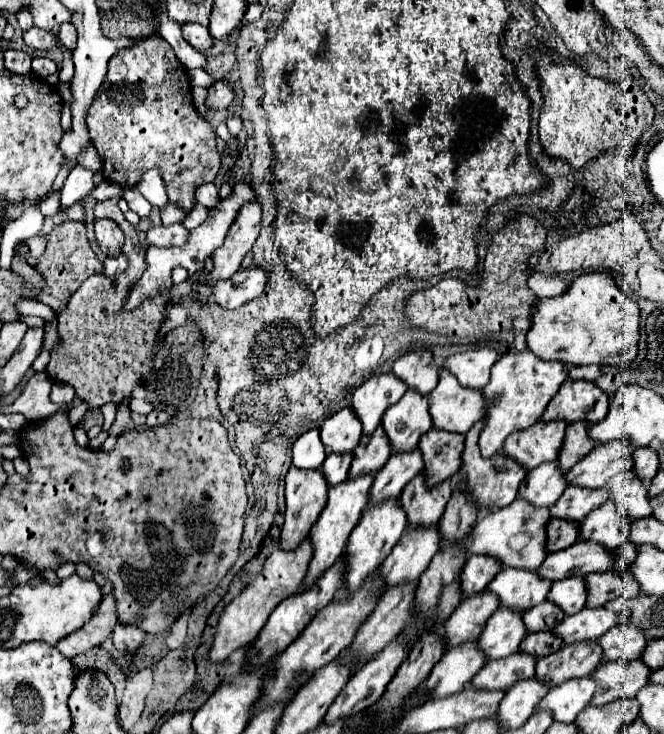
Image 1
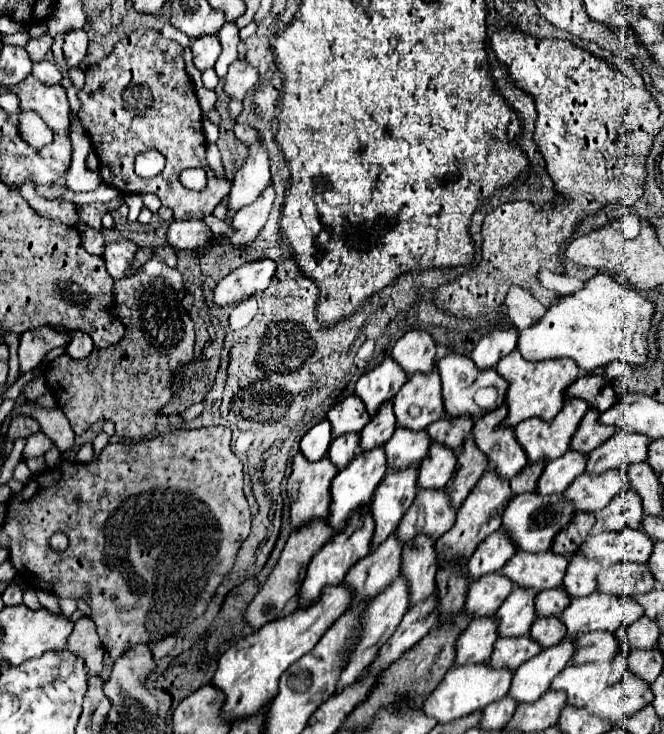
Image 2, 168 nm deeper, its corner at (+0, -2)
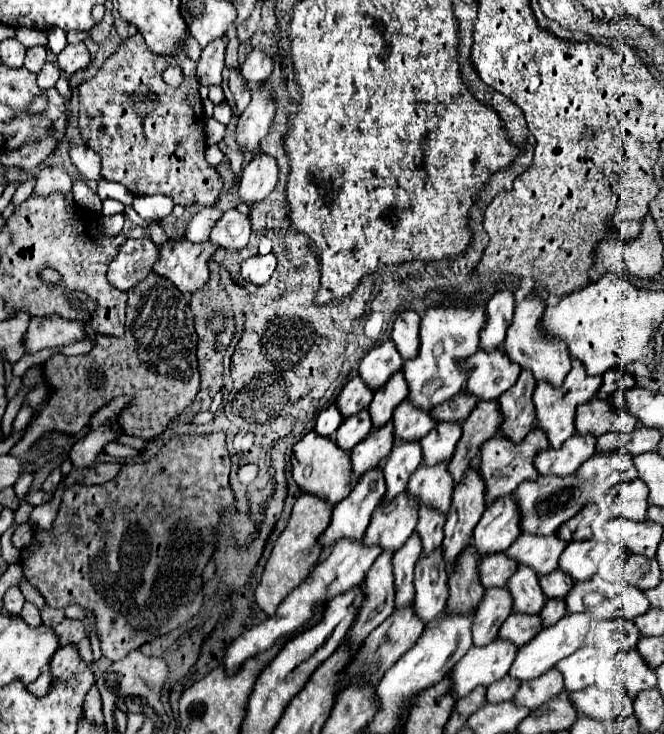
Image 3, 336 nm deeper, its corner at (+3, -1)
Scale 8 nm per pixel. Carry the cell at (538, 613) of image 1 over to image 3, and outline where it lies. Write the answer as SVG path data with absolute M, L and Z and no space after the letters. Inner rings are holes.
M561 569L559 571L553 571L551 575L541 575L539 577L539 583L541 583L541 589L543 593L553 599L553 597L565 597L569 593L569 589L573 587L573 579L569 575L565 575Z

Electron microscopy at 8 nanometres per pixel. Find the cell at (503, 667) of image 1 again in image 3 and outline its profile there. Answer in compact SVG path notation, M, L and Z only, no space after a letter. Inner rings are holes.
M511 613L505 623L499 629L499 637L501 639L509 639L511 643L515 643L517 647L525 645L529 639L533 639L533 635L537 635L541 631L541 617L539 615L521 615L521 613Z

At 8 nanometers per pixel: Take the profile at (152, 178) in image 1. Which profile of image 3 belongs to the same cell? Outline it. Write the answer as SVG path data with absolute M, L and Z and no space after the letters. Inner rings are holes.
M137 195L133 201L133 209L143 219L163 219L173 211L173 199L167 195Z

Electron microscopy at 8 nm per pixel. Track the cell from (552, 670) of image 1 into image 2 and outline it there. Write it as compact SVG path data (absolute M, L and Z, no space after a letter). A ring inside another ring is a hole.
M592 632L580 634L574 638L576 652L572 656L572 664L588 664L588 662L606 662L612 660L618 652L616 634L612 632Z

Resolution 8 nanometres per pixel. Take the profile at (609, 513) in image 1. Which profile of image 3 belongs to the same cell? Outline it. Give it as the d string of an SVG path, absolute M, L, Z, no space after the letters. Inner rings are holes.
M641 479L617 483L609 491L609 509L615 517L627 517L633 521L647 519L647 487Z

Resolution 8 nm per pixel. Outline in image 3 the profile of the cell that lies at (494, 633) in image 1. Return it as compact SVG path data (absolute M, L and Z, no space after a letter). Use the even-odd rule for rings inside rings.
M527 565L517 567L513 577L509 579L507 589L513 595L513 611L535 615L541 611L541 607L547 601L543 589L539 585L539 575Z

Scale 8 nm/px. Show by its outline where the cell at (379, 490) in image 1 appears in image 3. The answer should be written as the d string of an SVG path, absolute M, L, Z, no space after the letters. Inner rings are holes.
M405 399L393 413L393 425L395 441L419 441L437 425L437 421L433 421L429 411L419 411L413 403L409 403L409 399Z

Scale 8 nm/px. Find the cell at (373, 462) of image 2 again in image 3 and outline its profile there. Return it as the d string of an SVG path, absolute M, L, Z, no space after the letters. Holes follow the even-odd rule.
M393 421L371 431L367 439L363 439L357 447L351 449L353 479L369 471L369 467L377 467L389 455L391 447L393 447Z

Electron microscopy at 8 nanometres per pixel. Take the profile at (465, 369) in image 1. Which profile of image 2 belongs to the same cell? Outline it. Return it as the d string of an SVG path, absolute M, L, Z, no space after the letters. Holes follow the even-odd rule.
M506 326L496 328L478 342L470 358L474 360L478 370L494 368L502 356L506 356L516 348L516 340L518 340L518 332L514 328L506 328Z

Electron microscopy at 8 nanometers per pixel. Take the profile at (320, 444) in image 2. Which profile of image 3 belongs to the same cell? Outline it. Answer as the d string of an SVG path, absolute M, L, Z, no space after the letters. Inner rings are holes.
M333 403L325 411L321 411L317 425L315 425L315 431L323 437L331 437L333 431L337 431L337 427L341 425L341 421L343 421L343 415L341 415L339 407Z

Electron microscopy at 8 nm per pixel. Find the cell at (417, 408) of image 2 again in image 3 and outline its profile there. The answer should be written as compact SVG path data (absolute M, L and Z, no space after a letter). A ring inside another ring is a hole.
M485 303L467 305L467 307L437 305L425 309L425 315L421 317L421 329L419 329L421 335L419 353L415 359L403 363L405 381L409 385L409 401L413 405L417 405L423 411L429 411L463 389L467 371L463 371L461 363L469 359L473 353L477 353L479 349L479 333L487 323L485 315L487 315Z

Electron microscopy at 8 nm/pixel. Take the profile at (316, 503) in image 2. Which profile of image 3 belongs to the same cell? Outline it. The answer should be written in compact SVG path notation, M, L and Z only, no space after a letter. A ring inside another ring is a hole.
M309 431L299 443L295 443L291 453L291 465L293 479L297 481L301 491L321 495L333 505L351 491L351 451L337 447L337 443L331 441L329 437L321 437L315 431Z

